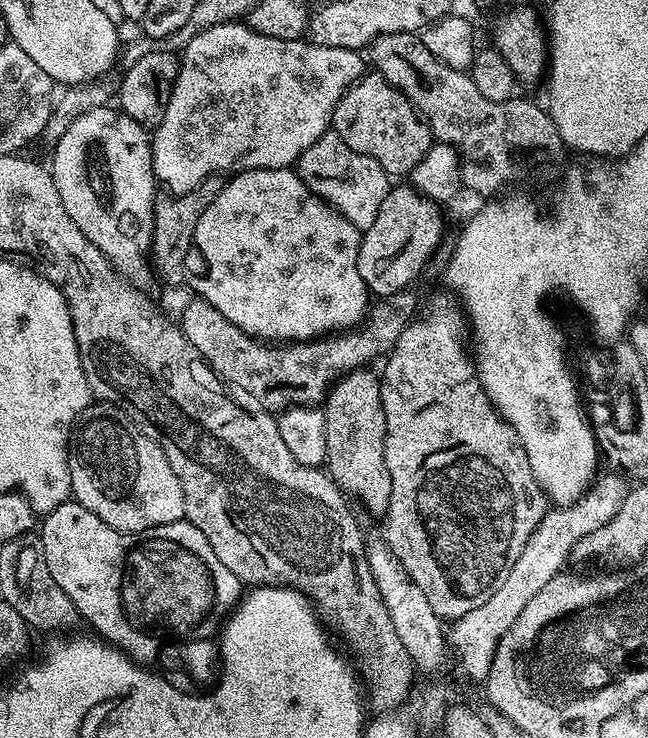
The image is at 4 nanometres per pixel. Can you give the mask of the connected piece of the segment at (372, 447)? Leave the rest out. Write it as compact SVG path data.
M367 367L346 372L328 391L328 399L324 401L324 417L326 418L326 471L345 493L357 496L364 503L364 508L372 516L383 517L390 506L390 470L386 470L386 414L382 410L382 394L380 393L380 376L368 372Z

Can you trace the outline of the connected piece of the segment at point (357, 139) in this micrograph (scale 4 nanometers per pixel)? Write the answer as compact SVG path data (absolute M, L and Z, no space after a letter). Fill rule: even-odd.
M365 74L345 90L332 115L331 127L350 150L374 158L392 178L407 177L434 143L433 134L416 107L379 74Z

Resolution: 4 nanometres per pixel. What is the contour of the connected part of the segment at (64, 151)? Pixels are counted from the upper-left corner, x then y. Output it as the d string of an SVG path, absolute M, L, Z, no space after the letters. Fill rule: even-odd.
M115 107L94 108L74 118L50 158L54 186L58 186L66 214L78 222L78 230L106 254L125 280L144 286L148 272L150 276L152 211L158 199L149 129Z

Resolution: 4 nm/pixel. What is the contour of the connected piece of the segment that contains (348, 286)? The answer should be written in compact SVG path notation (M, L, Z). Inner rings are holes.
M259 168L249 172L237 172L220 189L218 198L214 198L214 202L210 202L210 206L206 206L206 214L202 214L202 218L198 218L194 248L198 256L200 252L201 258L208 263L208 269L205 270L204 276L198 277L193 282L192 288L196 291L193 293L199 299L210 302L210 306L214 306L214 310L218 310L218 314L222 314L222 318L234 322L234 326L241 328L246 335L265 342L312 340L317 336L351 330L367 317L370 307L368 287L366 282L362 282L362 274L358 274L358 250L361 235L361 229L354 227L337 208L321 200L319 196L312 195L309 188L305 186L303 178L300 177L299 171L292 168Z

